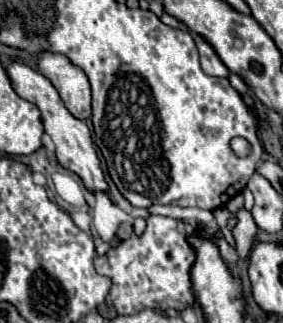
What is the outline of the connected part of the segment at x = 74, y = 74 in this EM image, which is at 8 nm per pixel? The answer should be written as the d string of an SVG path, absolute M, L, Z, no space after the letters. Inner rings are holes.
M42 52L38 60L38 72L44 72L44 76L52 80L54 88L60 92L60 98L64 100L72 116L76 116L78 120L88 120L92 116L90 112L92 96L88 78L66 56Z

